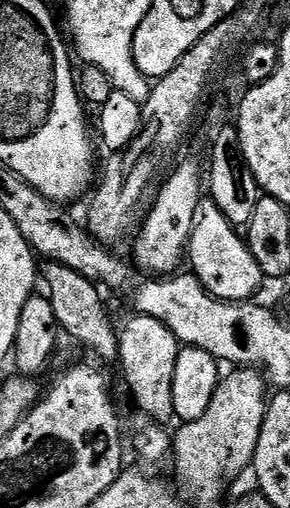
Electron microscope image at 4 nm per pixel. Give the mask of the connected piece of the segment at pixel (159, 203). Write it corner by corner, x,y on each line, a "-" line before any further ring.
181,161
164,182
154,200
154,208
144,221
138,237
135,239
135,265
145,270
148,276
171,276
181,269
180,261
186,258
188,241
192,235
192,225
196,219
196,210
202,201
202,170
192,162

